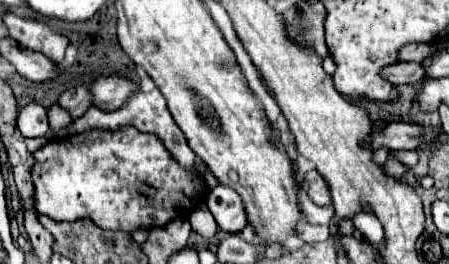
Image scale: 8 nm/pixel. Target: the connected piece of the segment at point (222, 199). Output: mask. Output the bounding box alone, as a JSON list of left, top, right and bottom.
[205,185,247,233]

